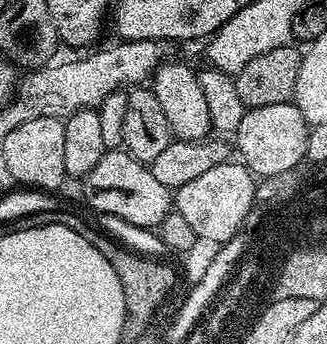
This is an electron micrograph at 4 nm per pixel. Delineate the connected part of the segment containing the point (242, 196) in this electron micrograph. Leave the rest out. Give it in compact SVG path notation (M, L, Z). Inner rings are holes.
M226 162L199 174L195 182L176 189L175 210L183 214L184 220L195 230L198 241L210 240L214 246L221 246L236 237L243 225L250 219L255 205L255 177L244 163ZM251 211L251 212L249 212Z

